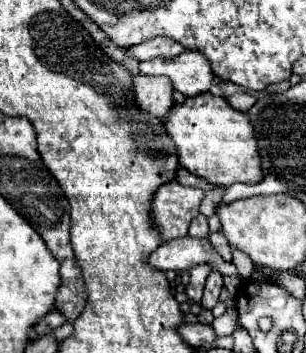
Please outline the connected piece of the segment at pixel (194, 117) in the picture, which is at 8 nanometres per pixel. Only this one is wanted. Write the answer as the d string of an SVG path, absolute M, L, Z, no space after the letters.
M212 93L188 97L182 105L174 105L166 129L178 147L178 159L186 171L220 187L230 187L234 183L254 185L262 181L264 173L254 127L248 115L232 109L224 97Z

